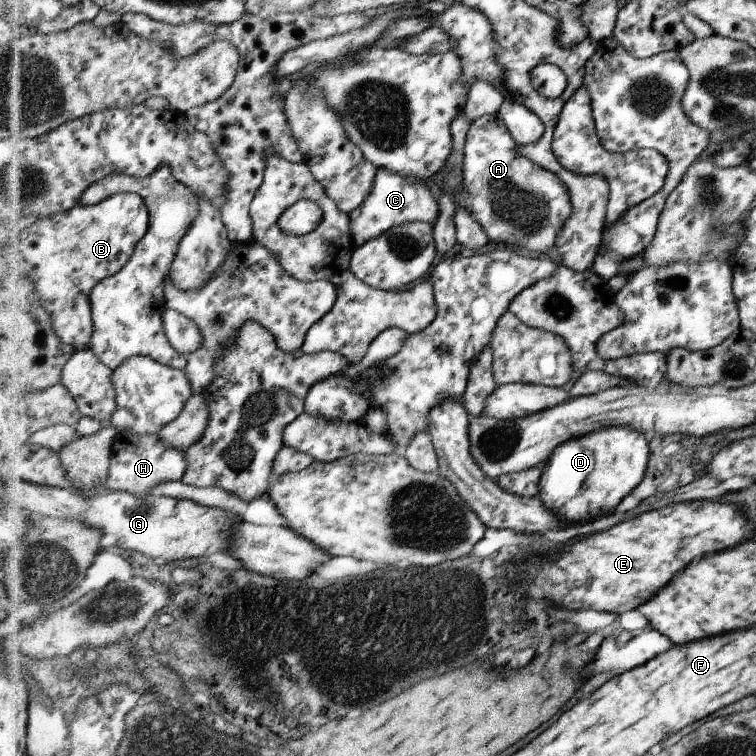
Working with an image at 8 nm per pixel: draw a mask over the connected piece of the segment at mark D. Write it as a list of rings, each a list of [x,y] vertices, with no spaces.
[[[610,427],[558,445],[544,465],[537,497],[568,526],[608,516],[648,472],[649,442],[631,427]]]

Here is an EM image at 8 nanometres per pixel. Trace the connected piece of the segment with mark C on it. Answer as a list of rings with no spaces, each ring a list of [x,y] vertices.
[[[377,169],[376,180],[369,196],[365,198],[362,205],[349,214],[349,229],[356,246],[359,247],[396,225],[414,221],[433,224],[438,211],[439,204],[435,202],[424,182],[391,173],[386,169]]]

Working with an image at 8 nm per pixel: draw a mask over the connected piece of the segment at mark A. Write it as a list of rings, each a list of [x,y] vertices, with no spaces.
[[[497,113],[471,122],[464,156],[459,206],[471,212],[495,246],[516,244],[546,256],[573,213],[569,189],[561,178],[518,152],[512,132]]]

